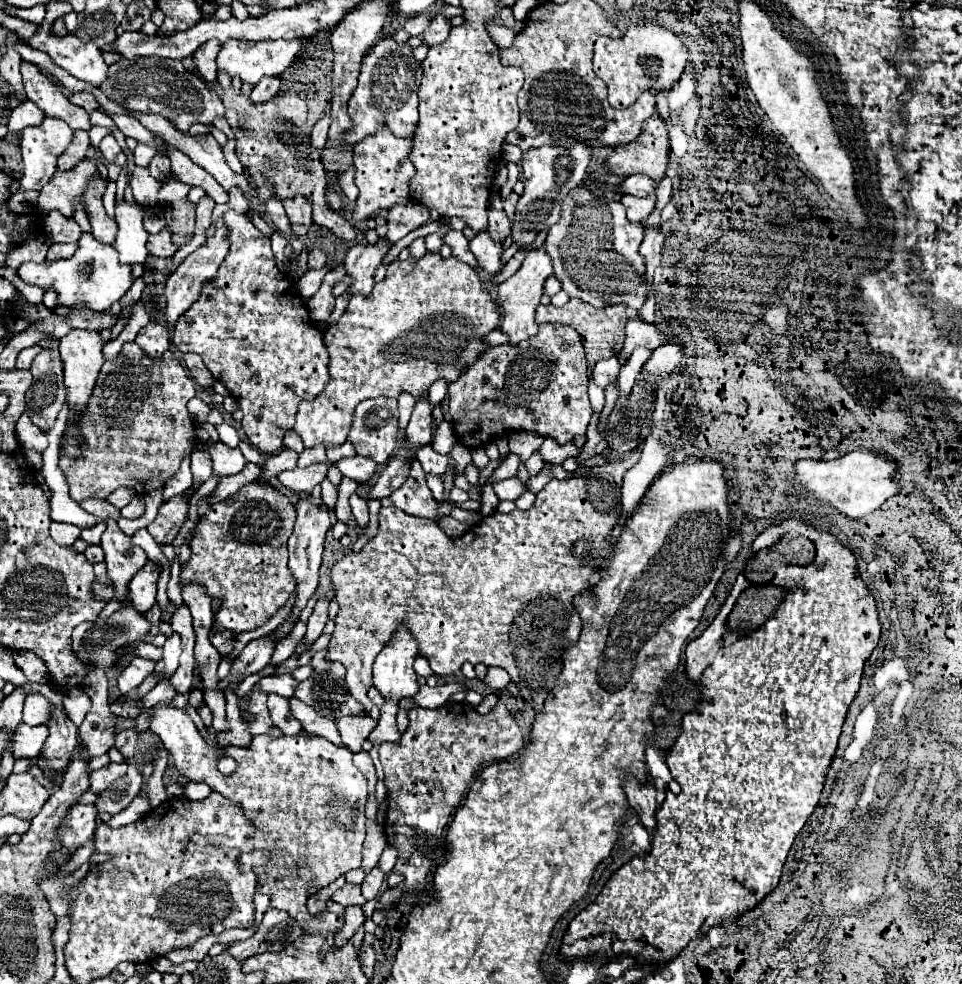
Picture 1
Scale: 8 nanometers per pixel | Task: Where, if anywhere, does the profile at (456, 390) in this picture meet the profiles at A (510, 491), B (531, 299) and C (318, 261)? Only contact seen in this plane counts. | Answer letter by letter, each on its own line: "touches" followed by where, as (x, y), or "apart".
A: apart
B: touches (525, 339)
C: apart

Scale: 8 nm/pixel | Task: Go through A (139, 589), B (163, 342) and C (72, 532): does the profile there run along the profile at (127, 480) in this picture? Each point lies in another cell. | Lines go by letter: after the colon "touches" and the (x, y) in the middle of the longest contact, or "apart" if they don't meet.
A: apart
B: touches (146, 354)
C: apart

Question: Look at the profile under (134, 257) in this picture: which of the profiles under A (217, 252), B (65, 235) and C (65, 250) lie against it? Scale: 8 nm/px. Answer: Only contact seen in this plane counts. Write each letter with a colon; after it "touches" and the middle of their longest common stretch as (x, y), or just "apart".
A: apart
B: apart
C: apart

